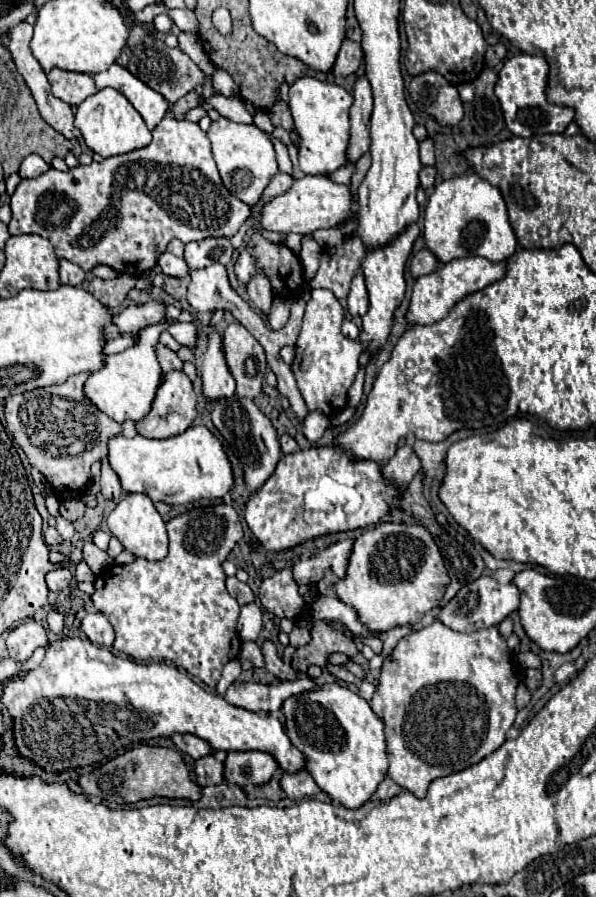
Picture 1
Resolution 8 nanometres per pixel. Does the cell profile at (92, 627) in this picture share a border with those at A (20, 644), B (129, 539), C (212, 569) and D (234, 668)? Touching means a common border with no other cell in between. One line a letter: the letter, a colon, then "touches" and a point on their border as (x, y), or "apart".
A: apart
B: apart
C: touches (110, 624)
D: apart

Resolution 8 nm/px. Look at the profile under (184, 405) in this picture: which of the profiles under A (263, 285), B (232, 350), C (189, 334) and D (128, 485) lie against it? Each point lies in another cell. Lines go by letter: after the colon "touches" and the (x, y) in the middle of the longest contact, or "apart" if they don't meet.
A: apart
B: apart
C: apart
D: touches (163, 438)

